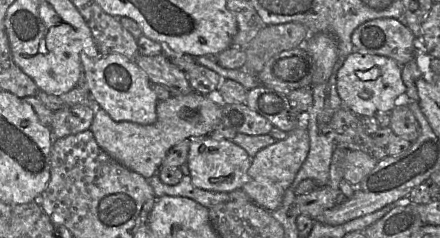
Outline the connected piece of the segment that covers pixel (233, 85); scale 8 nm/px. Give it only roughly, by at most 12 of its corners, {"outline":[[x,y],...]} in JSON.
{"outline":[[248,90],[159,101],[151,125],[117,122],[104,109],[90,130],[110,157],[148,179],[184,139],[208,136],[223,105]]}

